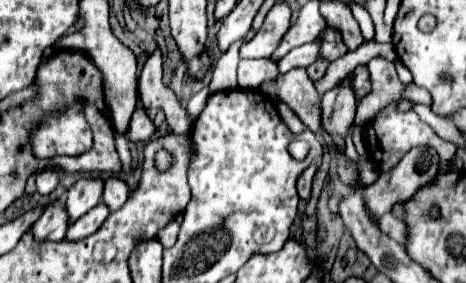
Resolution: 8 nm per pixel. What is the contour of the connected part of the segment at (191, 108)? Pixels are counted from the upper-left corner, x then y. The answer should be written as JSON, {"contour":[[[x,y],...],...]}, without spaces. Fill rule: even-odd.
{"contour":[[[204,86],[204,88],[202,88],[198,94],[194,94],[194,96],[190,98],[190,102],[188,102],[188,106],[186,106],[190,126],[194,126],[194,122],[198,120],[198,116],[200,116],[200,112],[204,110],[204,106],[206,106],[208,98],[210,98],[210,90],[208,90],[206,86]]]}

